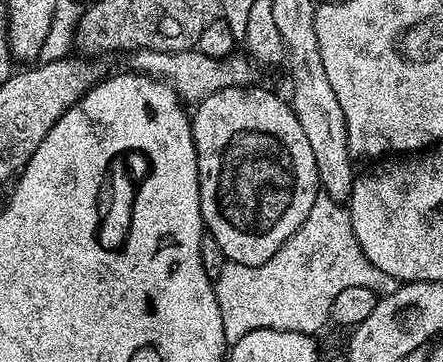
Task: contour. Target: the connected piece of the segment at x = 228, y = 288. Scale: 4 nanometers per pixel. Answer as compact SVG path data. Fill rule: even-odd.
M321 191L318 192L315 203L311 203L311 212L307 219L303 219L295 235L291 235L291 239L287 239L287 243L283 243L283 247L279 247L279 251L271 255L271 259L267 259L267 263L244 265L226 261L223 271L214 280L213 290L219 299L219 315L223 315L223 335L226 342L232 343L243 339L243 335L260 329L286 329L310 335L320 334L325 321L327 325L330 320L331 303L345 288L367 287L378 295L384 295L394 293L398 284L395 278L379 271L379 267L375 267L375 263L371 263L371 259L363 255L351 227L348 208Z

